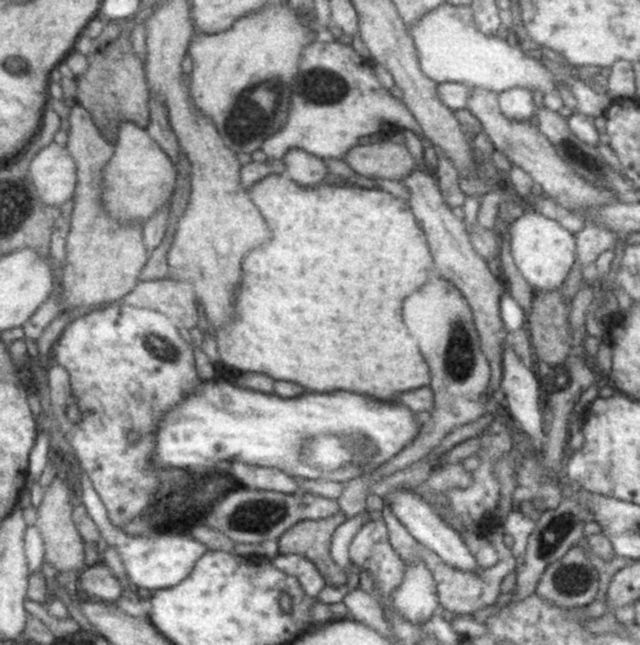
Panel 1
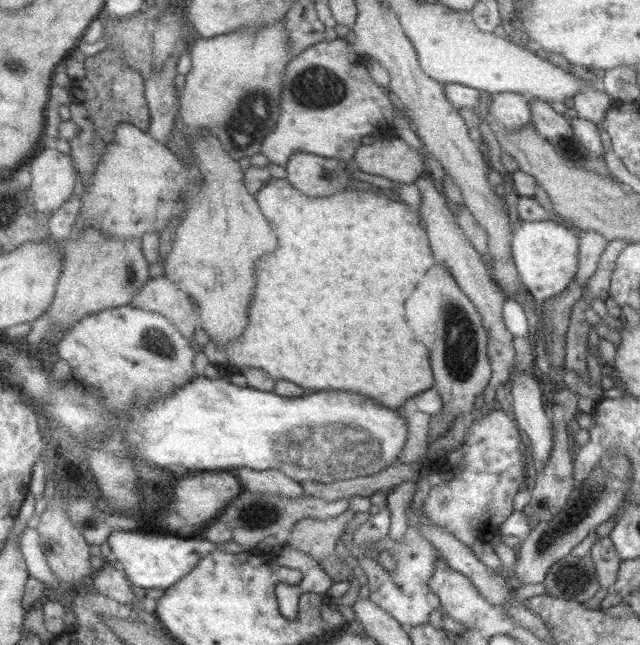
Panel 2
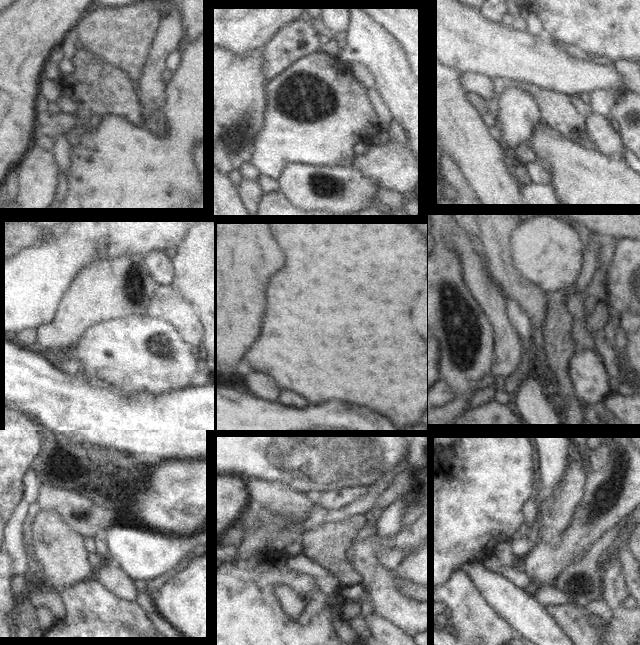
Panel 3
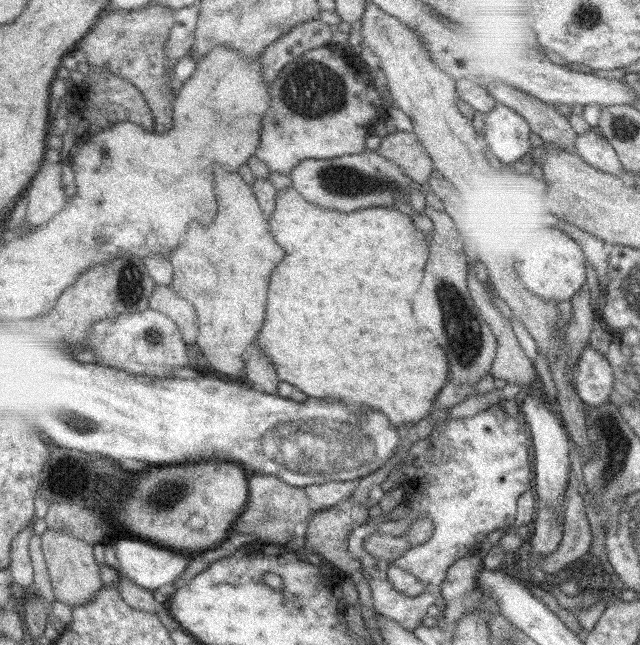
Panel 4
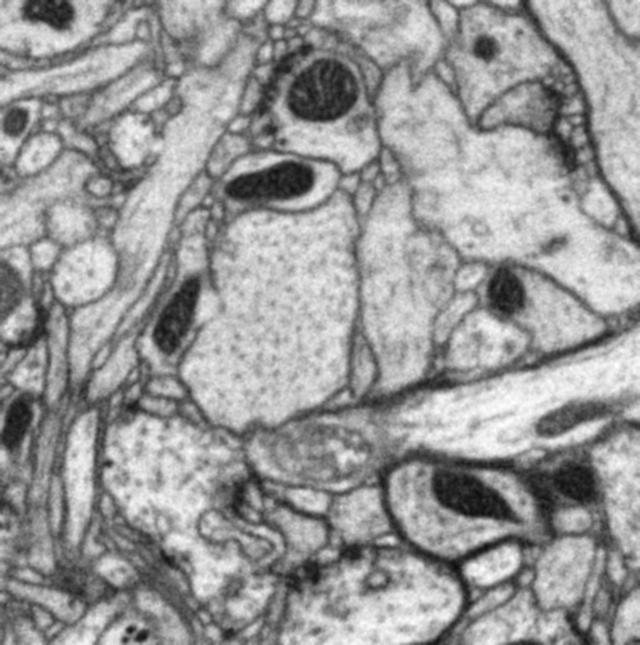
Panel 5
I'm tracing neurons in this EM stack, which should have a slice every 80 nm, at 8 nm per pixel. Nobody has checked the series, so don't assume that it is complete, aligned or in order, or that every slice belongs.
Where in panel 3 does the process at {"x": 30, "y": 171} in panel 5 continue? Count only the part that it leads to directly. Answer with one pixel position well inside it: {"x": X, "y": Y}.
{"x": 598, "y": 130}

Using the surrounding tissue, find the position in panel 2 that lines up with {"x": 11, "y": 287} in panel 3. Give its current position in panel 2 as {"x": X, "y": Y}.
{"x": 7, "y": 280}

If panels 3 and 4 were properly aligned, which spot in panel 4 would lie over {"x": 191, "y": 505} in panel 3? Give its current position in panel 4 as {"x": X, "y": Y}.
{"x": 199, "y": 514}

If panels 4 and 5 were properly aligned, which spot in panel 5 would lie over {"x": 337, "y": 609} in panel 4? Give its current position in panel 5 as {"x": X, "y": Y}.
{"x": 301, "y": 615}

